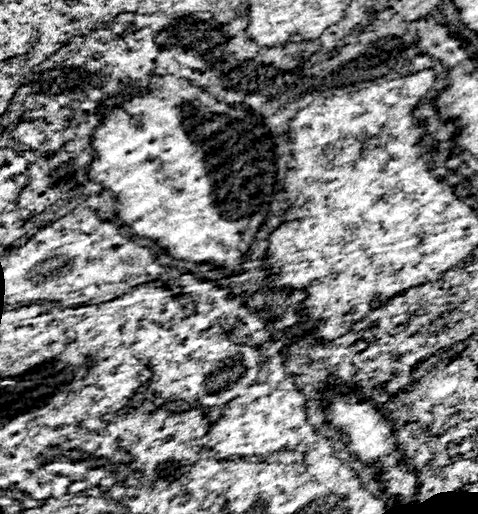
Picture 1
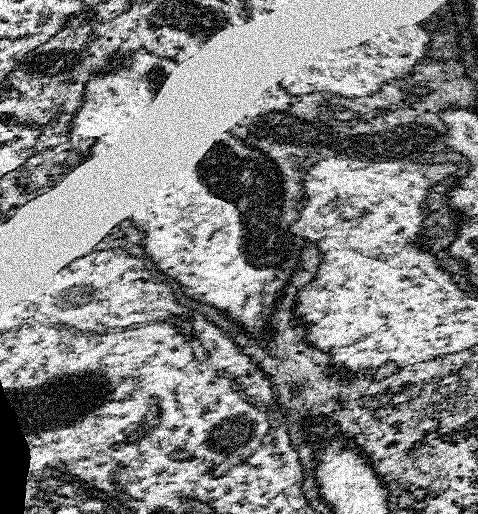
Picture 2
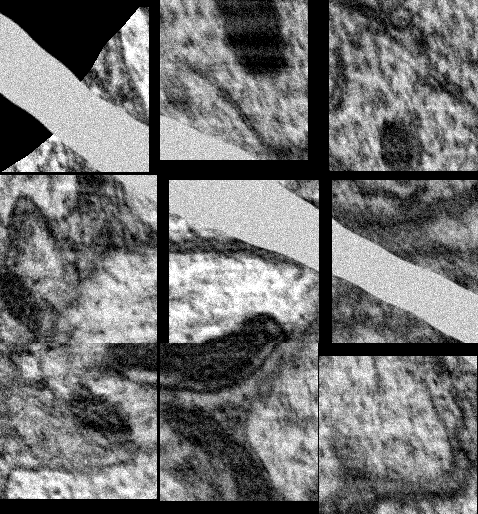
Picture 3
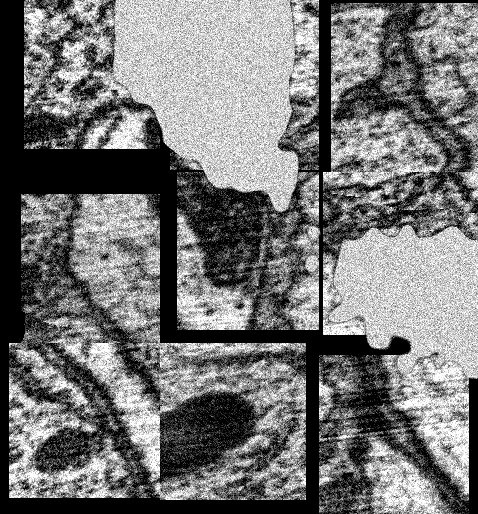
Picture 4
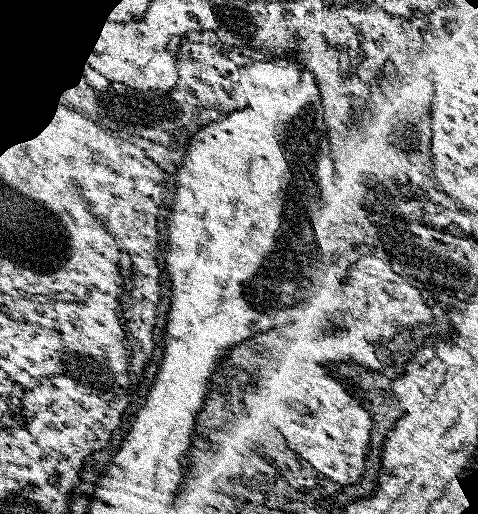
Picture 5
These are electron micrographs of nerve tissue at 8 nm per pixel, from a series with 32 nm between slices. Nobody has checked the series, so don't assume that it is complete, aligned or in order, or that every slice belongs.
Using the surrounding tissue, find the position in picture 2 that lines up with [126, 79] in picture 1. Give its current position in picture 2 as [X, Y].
[119, 60]

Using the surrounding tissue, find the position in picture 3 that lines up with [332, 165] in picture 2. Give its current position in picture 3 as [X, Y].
[249, 434]

